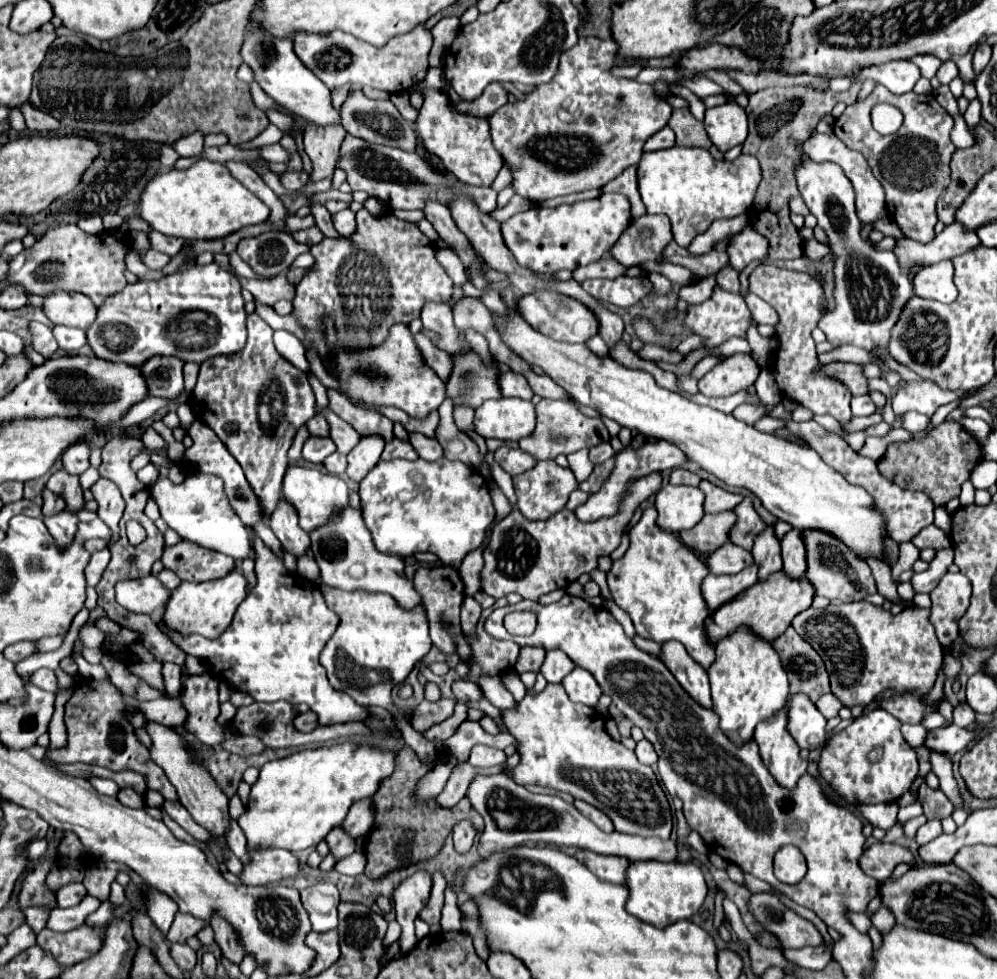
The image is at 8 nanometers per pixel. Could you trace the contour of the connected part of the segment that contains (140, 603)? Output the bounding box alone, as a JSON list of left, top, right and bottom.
[116,575,170,615]

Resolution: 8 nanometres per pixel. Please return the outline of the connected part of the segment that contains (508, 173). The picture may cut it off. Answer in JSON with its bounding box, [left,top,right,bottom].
[492,163,512,191]

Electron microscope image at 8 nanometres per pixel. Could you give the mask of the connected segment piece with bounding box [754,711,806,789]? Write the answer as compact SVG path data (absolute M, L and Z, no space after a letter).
M786 711L756 725L754 741L758 743L760 757L778 785L794 789L798 779L806 773L806 759L800 757L800 747L792 741L786 729Z

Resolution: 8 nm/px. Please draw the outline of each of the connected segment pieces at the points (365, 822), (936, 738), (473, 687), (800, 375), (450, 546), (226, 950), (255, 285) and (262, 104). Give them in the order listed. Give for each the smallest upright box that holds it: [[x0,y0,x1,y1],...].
[[342,797,372,839],[924,725,980,755],[452,679,482,703],[748,265,850,421],[360,459,494,567],[210,917,244,963],[242,267,295,305],[250,83,284,111]]

